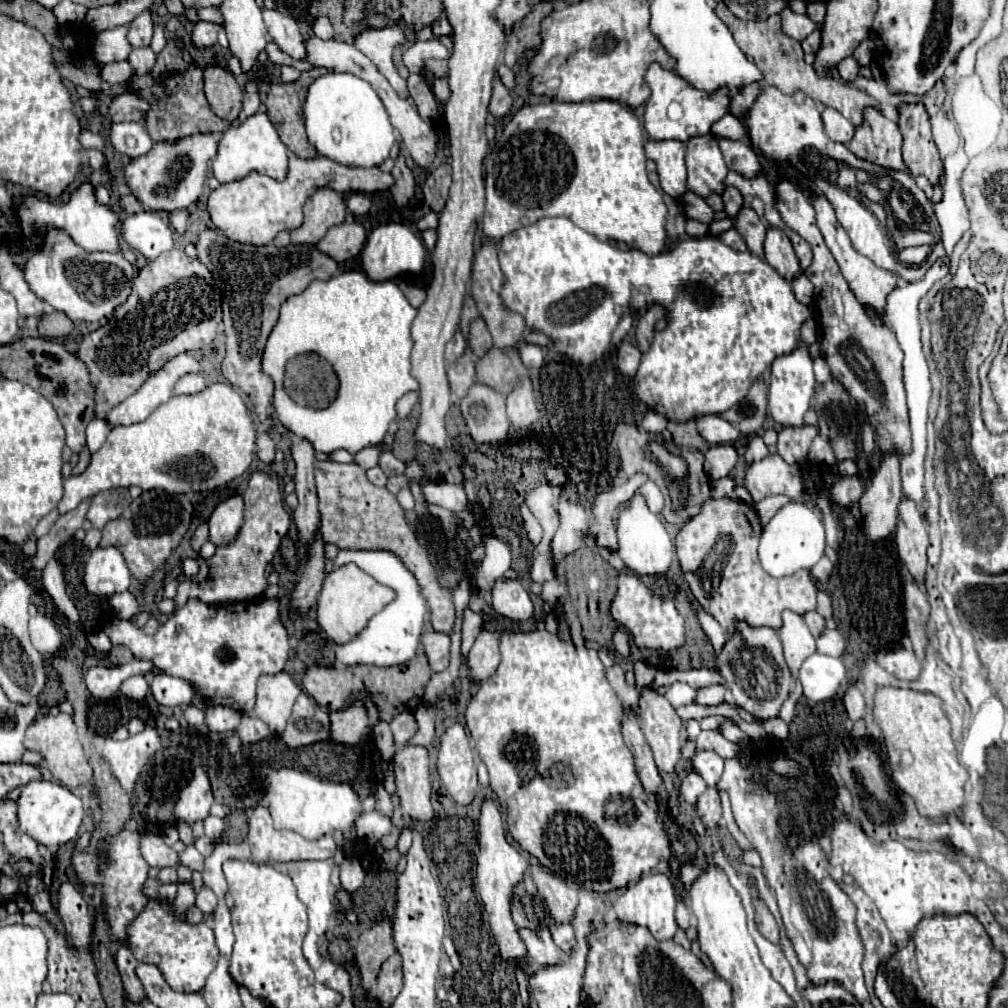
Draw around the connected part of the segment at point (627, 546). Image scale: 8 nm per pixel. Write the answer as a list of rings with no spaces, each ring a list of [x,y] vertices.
[[[634,496],[630,500],[630,508],[620,514],[618,524],[616,524],[616,534],[618,534],[618,544],[620,544],[618,554],[634,574],[650,576],[650,578],[666,578],[666,574],[672,568],[674,544],[664,528],[662,518],[648,510],[642,496]]]

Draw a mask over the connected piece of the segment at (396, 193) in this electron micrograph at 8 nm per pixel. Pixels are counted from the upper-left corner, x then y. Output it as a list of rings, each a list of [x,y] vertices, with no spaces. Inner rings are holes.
[[[404,152],[396,158],[396,166],[392,170],[392,176],[396,178],[396,184],[390,188],[396,204],[404,206],[404,204],[410,204],[412,196],[414,196],[414,176],[410,172],[410,168],[406,166],[406,158],[404,158]]]

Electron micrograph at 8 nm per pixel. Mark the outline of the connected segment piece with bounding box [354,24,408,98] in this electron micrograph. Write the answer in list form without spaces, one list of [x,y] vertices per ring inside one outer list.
[[[394,24],[384,30],[366,28],[354,42],[354,46],[360,52],[366,52],[366,56],[376,64],[376,68],[388,78],[388,82],[400,94],[400,98],[408,98],[408,90],[406,90],[406,80],[398,76],[392,64],[392,50],[396,44],[404,40],[406,40],[404,24]]]

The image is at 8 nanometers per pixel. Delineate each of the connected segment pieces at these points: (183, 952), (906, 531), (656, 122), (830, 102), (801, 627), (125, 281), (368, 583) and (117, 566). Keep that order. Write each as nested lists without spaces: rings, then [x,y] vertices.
[[[146,880],[144,894],[148,896],[148,906],[128,928],[130,950],[134,952],[138,962],[158,964],[166,982],[176,992],[198,992],[204,988],[208,974],[214,970],[218,962],[214,932],[206,924],[190,926],[188,922],[180,922],[166,904],[156,900],[156,890],[158,890],[158,882]]]
[[[902,500],[900,518],[896,528],[896,550],[900,560],[906,564],[910,578],[924,586],[926,582],[926,564],[928,564],[928,532],[922,520],[922,514],[916,510],[914,502]]]
[[[658,62],[650,64],[646,72],[646,82],[652,90],[652,96],[646,102],[644,128],[652,140],[680,140],[702,136],[710,132],[710,126],[726,114],[730,96],[728,88],[722,86],[714,92],[706,92],[688,84],[676,70],[666,70]]]
[[[716,10],[716,16],[730,28],[736,44],[744,50],[744,54],[750,54],[756,62],[756,66],[760,66],[762,74],[764,74],[764,82],[770,86],[776,86],[778,90],[782,90],[784,94],[790,94],[792,90],[804,90],[810,98],[822,102],[824,106],[836,108],[844,118],[848,118],[856,128],[864,122],[864,110],[866,108],[876,108],[882,110],[880,104],[870,98],[866,92],[856,90],[852,84],[844,84],[842,80],[834,80],[834,78],[820,78],[812,66],[808,66],[802,60],[802,52],[798,50],[800,42],[788,38],[782,28],[780,28],[780,16],[770,16],[768,20],[762,22],[744,22],[740,18],[736,18],[730,10]]]
[[[784,612],[784,626],[778,630],[786,664],[792,676],[798,676],[802,662],[816,652],[816,640],[812,638],[804,618],[792,612]]]
[[[50,228],[46,230],[46,236],[40,242],[40,250],[36,254],[30,254],[28,260],[22,266],[24,270],[24,280],[28,282],[30,290],[50,304],[54,310],[64,312],[72,322],[98,322],[114,312],[116,306],[120,306],[132,288],[132,278],[134,278],[134,268],[132,264],[120,254],[120,252],[86,252],[80,248],[64,230]]]
[[[346,564],[332,570],[322,584],[322,592],[318,596],[318,624],[320,628],[336,642],[350,642],[372,618],[372,614],[380,612],[388,602],[392,602],[394,590],[378,584],[372,576],[364,574],[356,564]]]
[[[96,548],[84,568],[84,584],[90,594],[112,596],[130,586],[128,566],[116,548]]]

